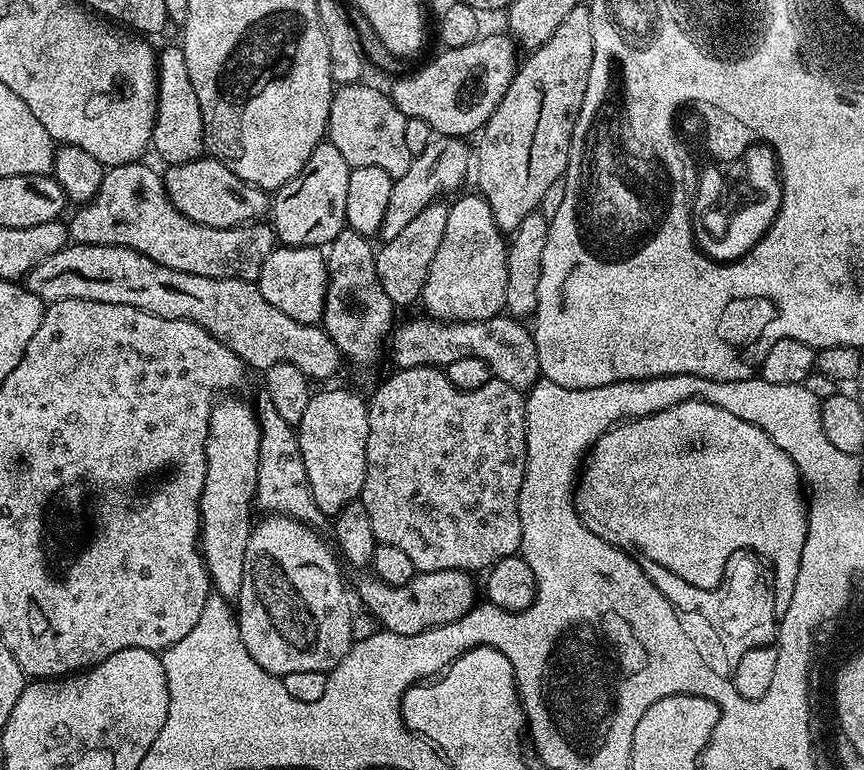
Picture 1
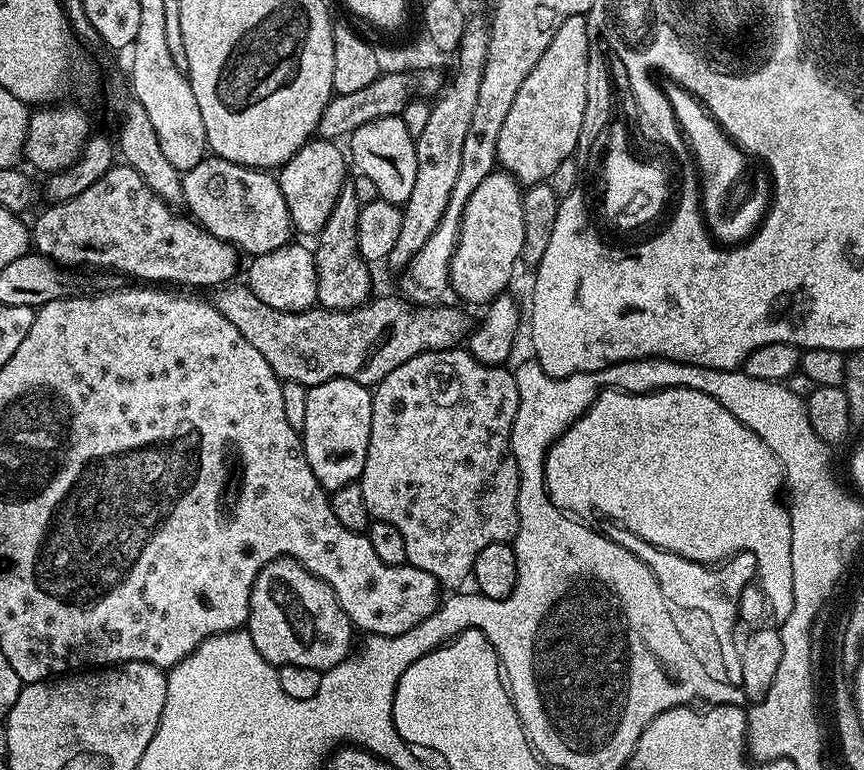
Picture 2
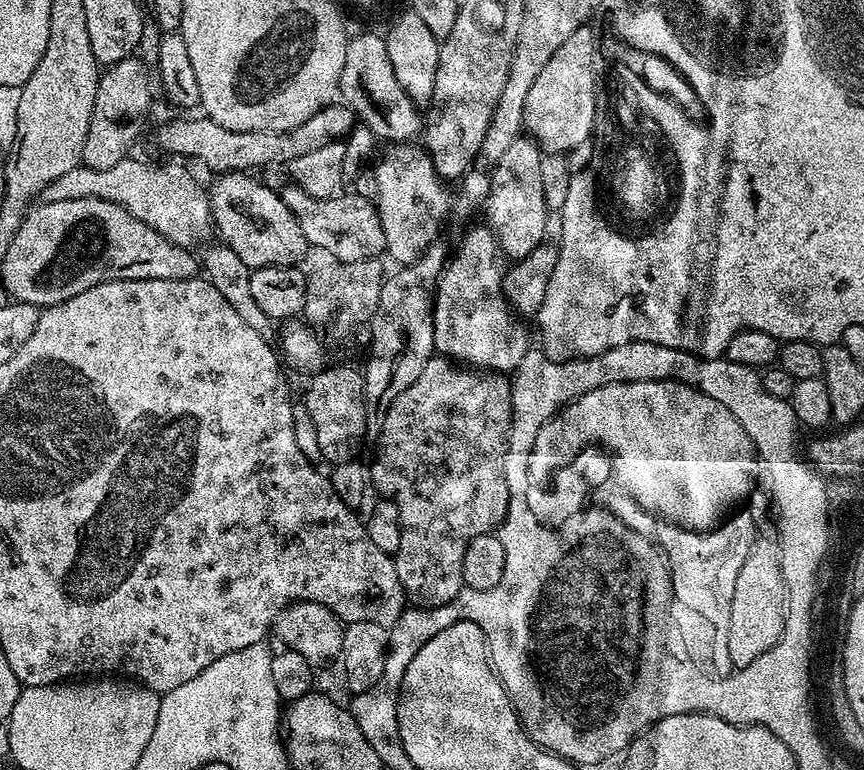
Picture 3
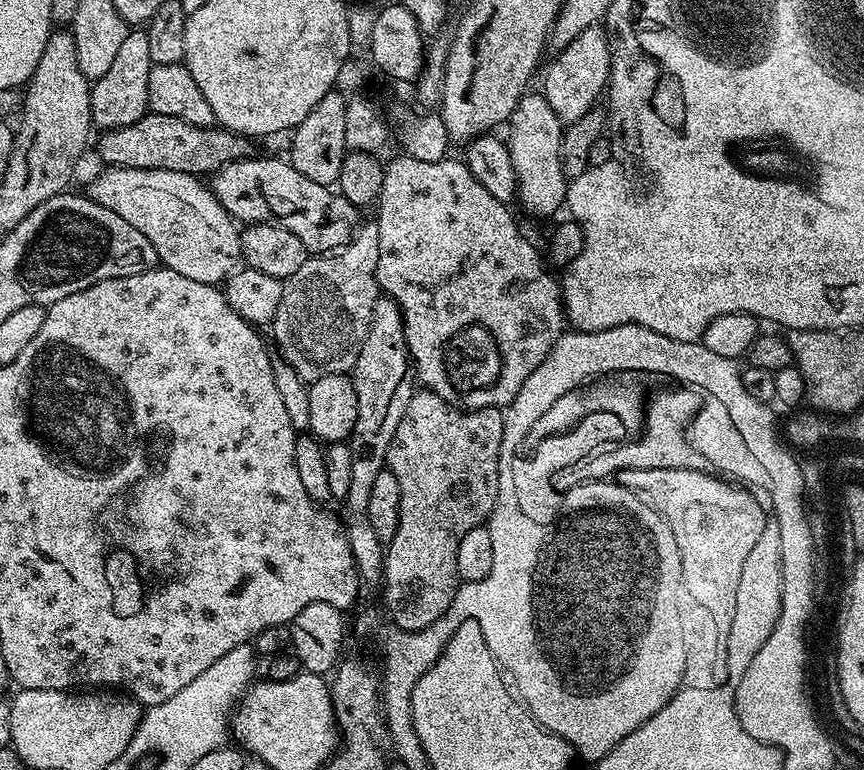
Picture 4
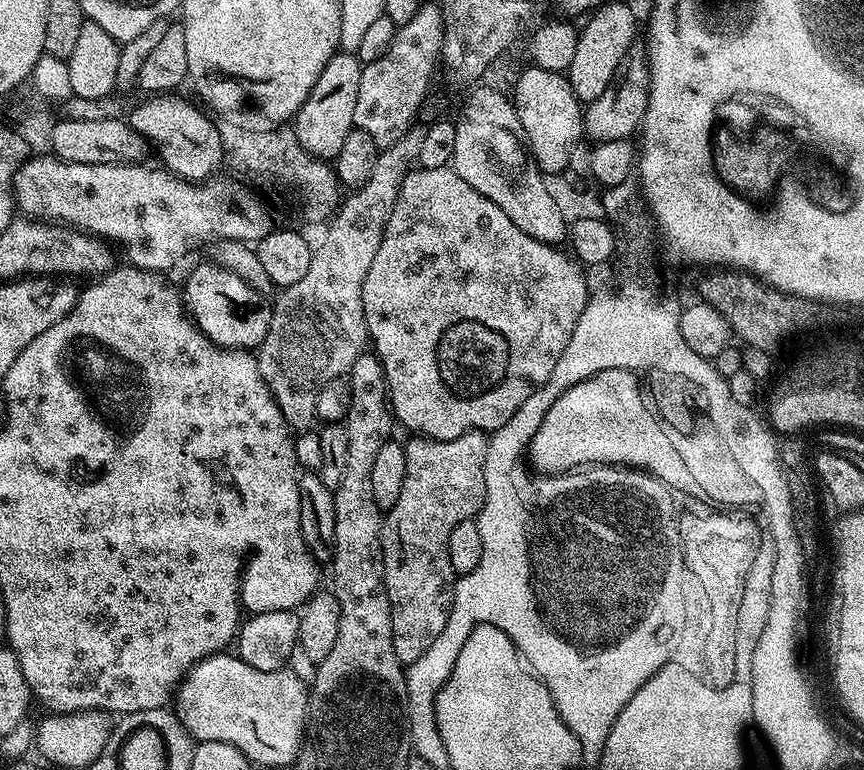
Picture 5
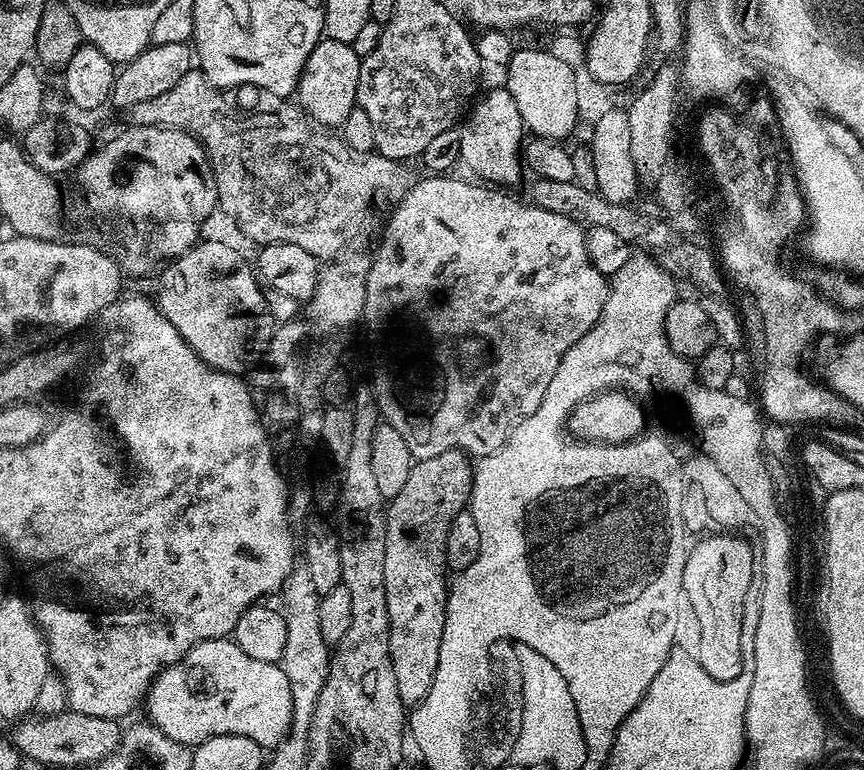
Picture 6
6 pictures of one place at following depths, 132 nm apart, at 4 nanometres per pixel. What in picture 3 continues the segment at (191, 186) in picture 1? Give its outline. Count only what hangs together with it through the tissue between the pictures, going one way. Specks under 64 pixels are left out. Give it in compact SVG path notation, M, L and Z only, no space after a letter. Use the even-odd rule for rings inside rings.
M226 172L215 177L210 184L208 201L212 207L212 223L215 231L220 231L219 239L246 266L253 268L291 268L299 265L300 259L310 252L308 240L302 234L298 218L286 206L274 187L267 188L255 180L255 175L246 172Z

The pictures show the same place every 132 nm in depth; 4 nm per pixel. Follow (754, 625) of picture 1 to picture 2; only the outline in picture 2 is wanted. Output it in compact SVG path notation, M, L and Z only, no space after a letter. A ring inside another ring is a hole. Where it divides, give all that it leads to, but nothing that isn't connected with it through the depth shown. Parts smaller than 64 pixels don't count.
M601 519L599 523L598 530L606 539L618 542L618 546L630 550L630 554L634 554L634 558L638 558L642 562L646 562L646 566L650 566L654 578L658 578L658 586L666 599L676 600L676 604L692 604L692 608L708 608L710 621L724 620L726 631L735 630L736 624L738 625L737 604L740 603L740 595L744 588L751 585L758 576L758 565L754 554L740 551L737 556L723 561L719 566L709 566L688 560L686 563L680 564L680 568L684 568L684 572L672 572L672 559L676 556L673 552L652 546L650 542L638 538L638 534L626 530L626 526L613 520ZM672 584L680 584L680 596L676 596L676 588L672 588Z

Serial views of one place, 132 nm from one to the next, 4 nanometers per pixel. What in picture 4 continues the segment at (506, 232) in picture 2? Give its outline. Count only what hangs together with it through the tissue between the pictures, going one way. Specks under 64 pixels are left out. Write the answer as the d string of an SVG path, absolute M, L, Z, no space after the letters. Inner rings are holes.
M529 91L520 99L518 106L514 106L514 114L508 119L506 128L509 130L506 145L516 175L516 190L521 206L532 216L552 216L559 208L561 211L568 198L569 182L564 174L564 167L560 164L560 143L564 137L564 128L554 110L550 110L550 102L546 102L546 98L539 91Z

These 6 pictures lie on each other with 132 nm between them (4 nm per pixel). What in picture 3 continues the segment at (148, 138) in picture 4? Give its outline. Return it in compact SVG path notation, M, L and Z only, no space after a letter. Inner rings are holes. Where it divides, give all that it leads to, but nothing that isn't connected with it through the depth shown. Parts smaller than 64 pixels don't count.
M333 102L327 104L318 114L313 114L311 118L306 118L302 126L294 126L290 130L246 130L245 132L231 132L226 130L226 126L218 126L218 122L207 118L200 120L172 120L169 124L164 124L156 132L156 144L164 152L169 152L169 157L184 158L189 156L192 160L201 160L212 174L223 174L226 172L246 172L251 173L252 168L264 168L267 164L284 164L291 166L294 158L302 158L302 154L310 154L313 150L318 150L321 146L326 146L332 140L343 141L344 137L352 131L354 127L354 113L347 104L343 102Z

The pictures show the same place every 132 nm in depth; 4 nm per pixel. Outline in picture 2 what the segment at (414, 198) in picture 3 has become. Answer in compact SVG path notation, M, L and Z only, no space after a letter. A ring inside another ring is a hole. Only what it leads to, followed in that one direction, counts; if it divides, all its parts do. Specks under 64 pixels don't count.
M379 116L377 120L366 122L351 132L346 143L351 167L353 164L359 175L374 182L379 199L401 206L408 201L410 190L414 190L414 174L418 174L418 158L415 139L400 116Z

